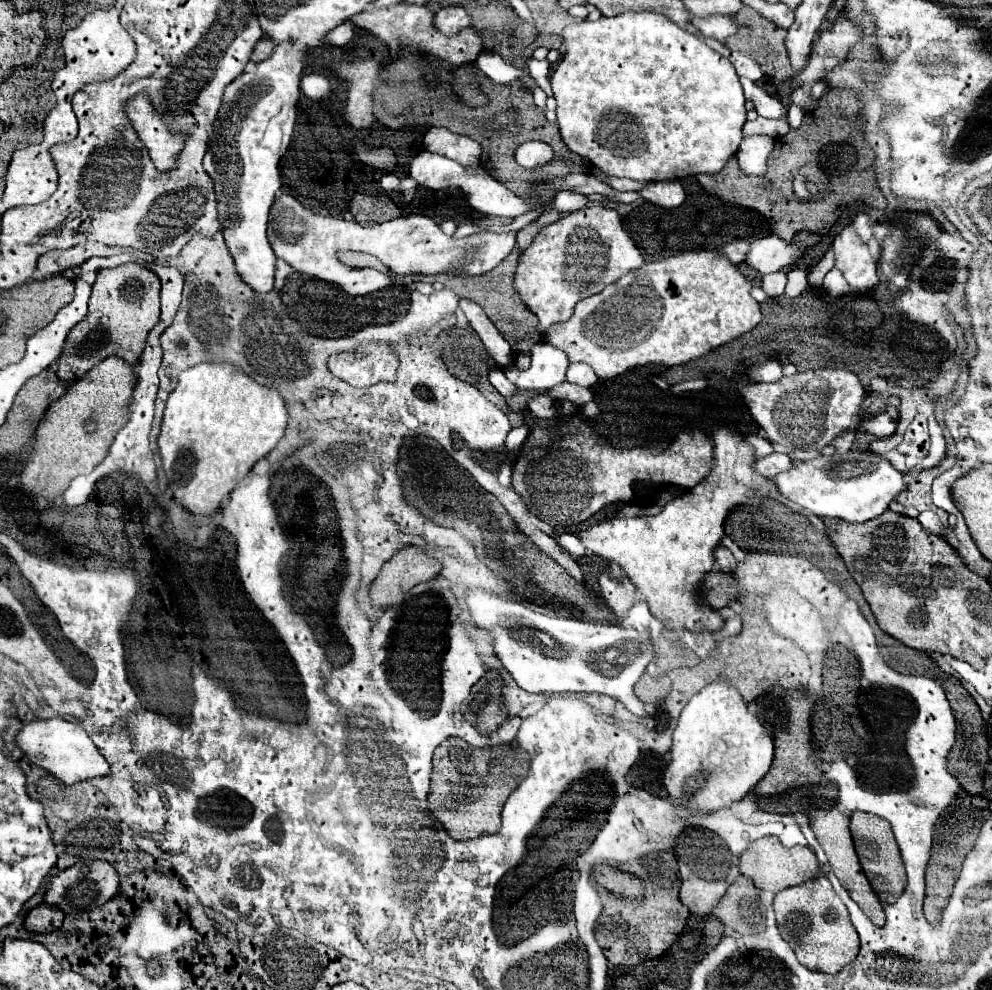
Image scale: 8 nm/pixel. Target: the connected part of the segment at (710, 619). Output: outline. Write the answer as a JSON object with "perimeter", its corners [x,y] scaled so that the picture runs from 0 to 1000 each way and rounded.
{"perimeter":[[[721,432],[719,444],[721,459],[717,479],[699,495],[672,507],[668,517],[660,521],[616,523],[584,537],[594,562],[602,560],[626,572],[638,590],[648,596],[658,622],[668,628],[674,626],[678,634],[686,636],[705,638],[707,634],[727,634],[729,624],[707,608],[703,594],[711,578],[721,572],[719,558],[729,541],[729,525],[735,515],[743,511],[765,511],[769,501],[785,503],[779,487],[757,475],[761,459],[747,440],[733,432]]]}

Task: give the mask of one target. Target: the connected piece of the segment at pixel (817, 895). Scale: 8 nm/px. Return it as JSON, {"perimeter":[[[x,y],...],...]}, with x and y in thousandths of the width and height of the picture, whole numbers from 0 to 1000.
{"perimeter":[[[824,883],[822,887],[805,895],[791,897],[789,901],[781,903],[779,917],[783,923],[783,933],[789,949],[797,954],[805,972],[816,980],[842,984],[852,974],[858,974],[862,970],[866,962],[864,939],[856,929],[850,909],[840,901],[832,883]]]}

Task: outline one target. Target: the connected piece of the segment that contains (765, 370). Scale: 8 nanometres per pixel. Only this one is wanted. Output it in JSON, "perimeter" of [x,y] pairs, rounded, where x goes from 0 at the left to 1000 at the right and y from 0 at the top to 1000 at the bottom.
{"perimeter":[[[783,364],[765,366],[755,376],[757,386],[783,386],[783,384],[787,384],[787,380],[789,380],[789,376],[787,376],[787,368]]]}

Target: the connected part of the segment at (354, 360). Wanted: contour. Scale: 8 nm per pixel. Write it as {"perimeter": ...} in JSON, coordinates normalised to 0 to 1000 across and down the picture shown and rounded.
{"perimeter":[[[372,347],[356,358],[336,360],[332,374],[360,392],[370,392],[384,384],[398,384],[400,360],[388,347]]]}

